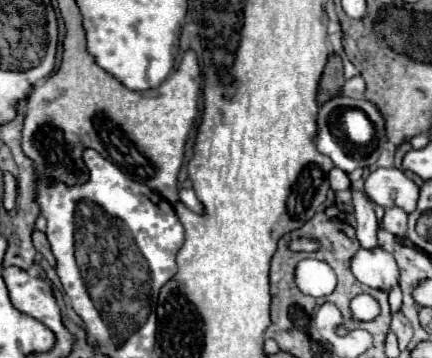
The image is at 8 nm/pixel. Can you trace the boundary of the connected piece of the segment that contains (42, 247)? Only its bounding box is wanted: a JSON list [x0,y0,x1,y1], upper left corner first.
[33,231,55,267]

